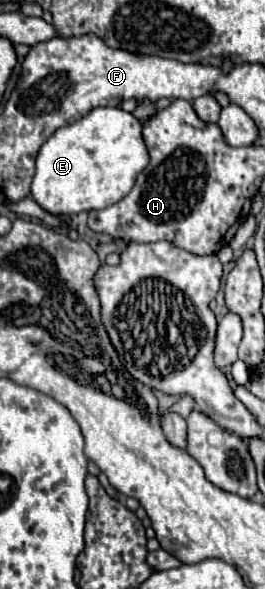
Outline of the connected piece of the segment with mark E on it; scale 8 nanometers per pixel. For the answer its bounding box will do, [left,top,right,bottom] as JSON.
[32,107,148,215]

